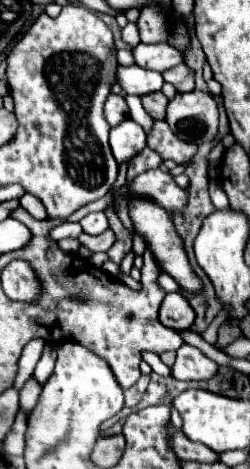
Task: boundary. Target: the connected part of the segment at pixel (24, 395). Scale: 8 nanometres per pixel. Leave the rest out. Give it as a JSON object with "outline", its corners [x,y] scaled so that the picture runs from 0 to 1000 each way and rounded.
{"outline":[[[116,806],[116,810],[92,819],[92,827],[76,832],[76,861],[84,861],[84,870],[92,870],[100,878],[116,878],[116,874],[140,866],[140,857],[148,857],[148,849],[156,849],[156,836],[164,836],[164,823],[148,819],[140,806]]]}

